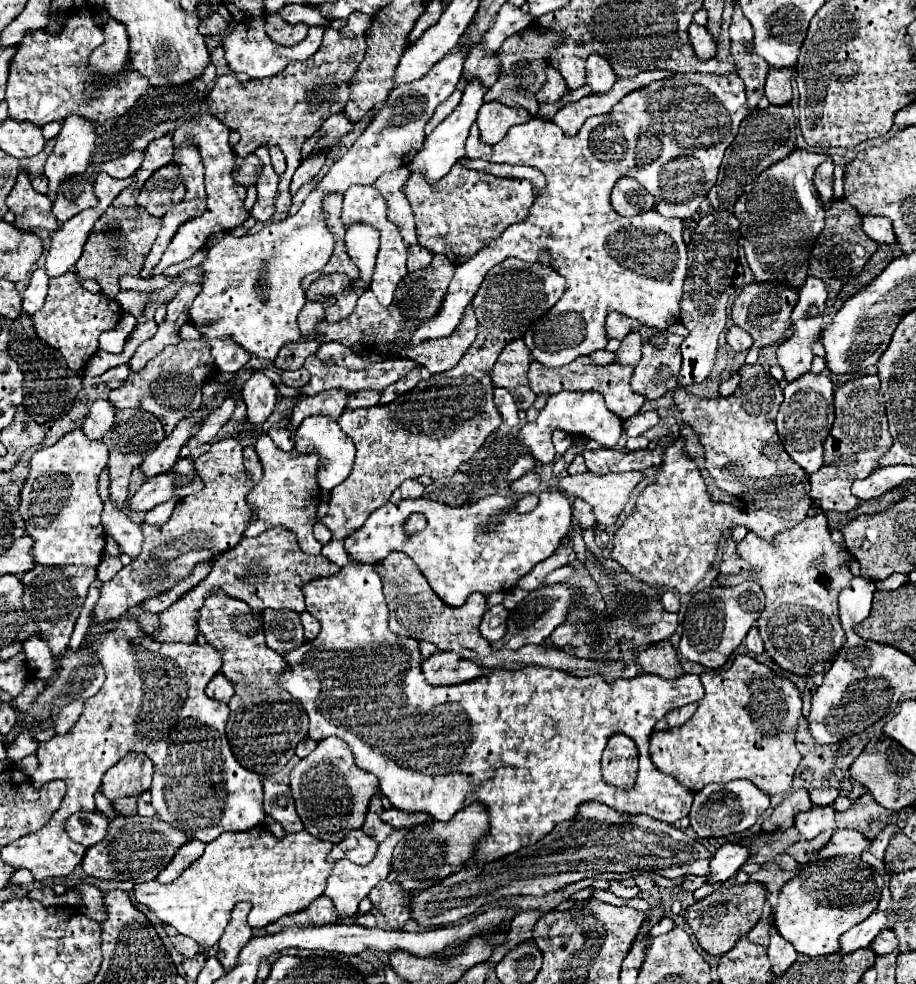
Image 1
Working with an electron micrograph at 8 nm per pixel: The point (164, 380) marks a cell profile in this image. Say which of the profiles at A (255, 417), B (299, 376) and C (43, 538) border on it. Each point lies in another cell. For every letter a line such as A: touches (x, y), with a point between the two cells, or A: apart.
A: apart
B: apart
C: touches (113, 403)

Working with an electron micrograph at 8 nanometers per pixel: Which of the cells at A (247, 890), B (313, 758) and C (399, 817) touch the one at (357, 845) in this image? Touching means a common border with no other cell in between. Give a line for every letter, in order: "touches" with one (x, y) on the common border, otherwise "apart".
A: touches (327, 855)
B: touches (347, 834)
C: apart

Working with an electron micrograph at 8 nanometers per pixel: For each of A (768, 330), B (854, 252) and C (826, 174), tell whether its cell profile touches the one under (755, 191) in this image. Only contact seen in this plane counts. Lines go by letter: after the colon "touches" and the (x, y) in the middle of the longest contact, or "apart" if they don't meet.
A: touches (777, 284)
B: touches (814, 243)
C: touches (814, 183)

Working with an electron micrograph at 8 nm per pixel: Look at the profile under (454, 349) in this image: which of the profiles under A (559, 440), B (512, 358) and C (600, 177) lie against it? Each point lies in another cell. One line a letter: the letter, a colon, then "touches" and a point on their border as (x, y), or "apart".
A: apart
B: apart
C: touches (441, 337)

